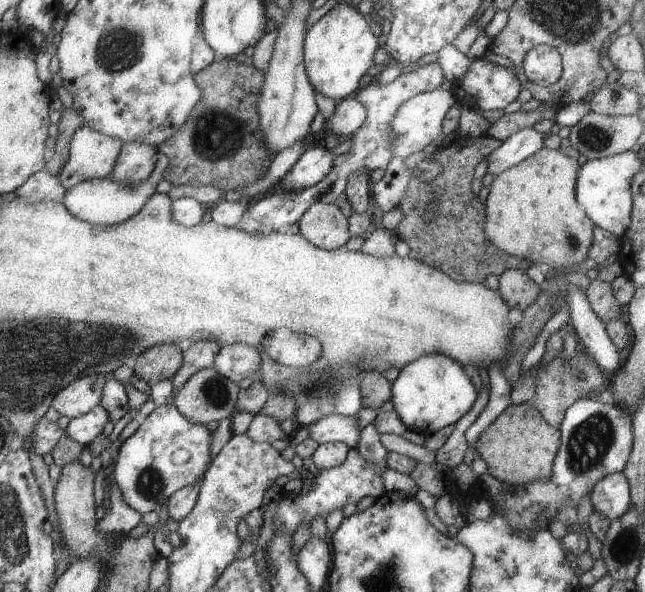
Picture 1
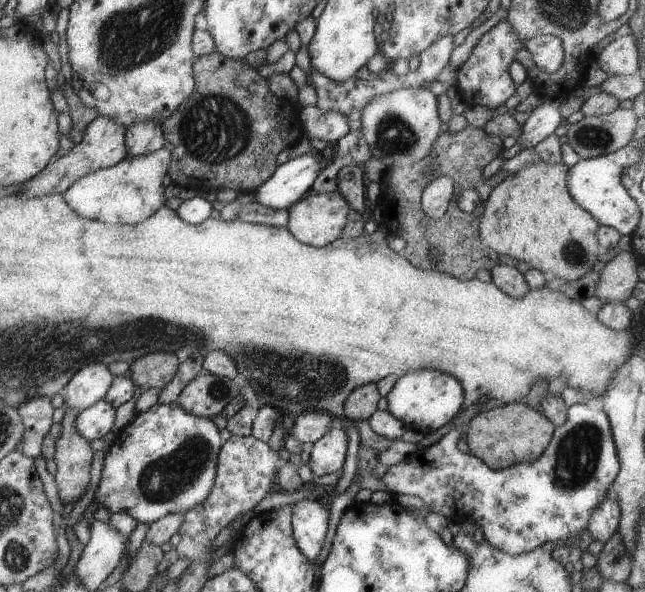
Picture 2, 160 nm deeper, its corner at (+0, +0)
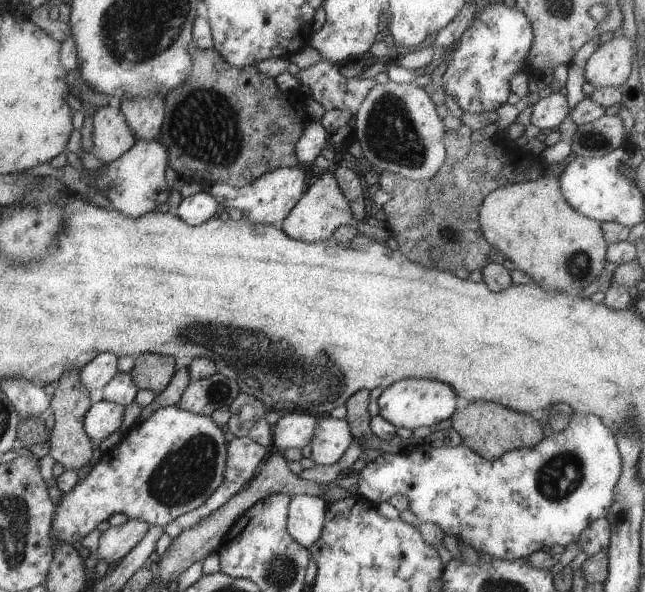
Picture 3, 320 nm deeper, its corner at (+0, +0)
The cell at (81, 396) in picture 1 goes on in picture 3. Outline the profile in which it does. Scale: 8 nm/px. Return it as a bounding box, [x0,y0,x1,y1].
[80,351,117,396]

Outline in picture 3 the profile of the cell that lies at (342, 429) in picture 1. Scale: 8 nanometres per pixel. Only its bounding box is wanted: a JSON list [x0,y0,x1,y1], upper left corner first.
[272,411,316,450]

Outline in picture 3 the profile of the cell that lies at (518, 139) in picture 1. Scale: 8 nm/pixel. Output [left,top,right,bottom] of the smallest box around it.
[530,92,568,130]

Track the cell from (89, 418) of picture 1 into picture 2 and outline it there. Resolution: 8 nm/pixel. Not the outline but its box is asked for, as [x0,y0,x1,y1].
[73,399,114,442]

